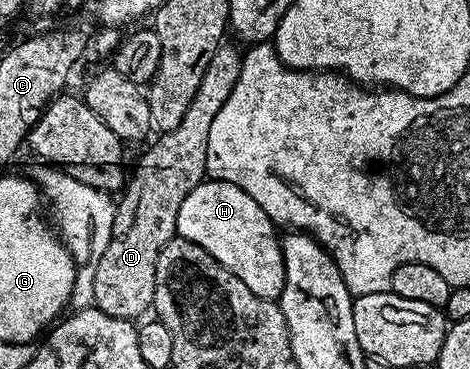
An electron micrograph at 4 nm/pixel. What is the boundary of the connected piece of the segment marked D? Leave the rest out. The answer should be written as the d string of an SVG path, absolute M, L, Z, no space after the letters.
M221 43L214 51L214 59L210 59L210 67L206 67L206 75L202 75L202 83L198 83L198 91L194 91L194 99L190 99L182 123L169 133L157 136L157 141L141 155L140 166L133 173L131 170L122 190L124 198L115 202L110 243L106 243L102 259L98 259L92 296L95 308L106 311L106 315L137 319L143 318L143 313L153 308L158 255L162 247L177 236L176 224L182 199L205 180L210 127L214 115L222 111L222 103L226 103L238 81L242 53L228 44Z

